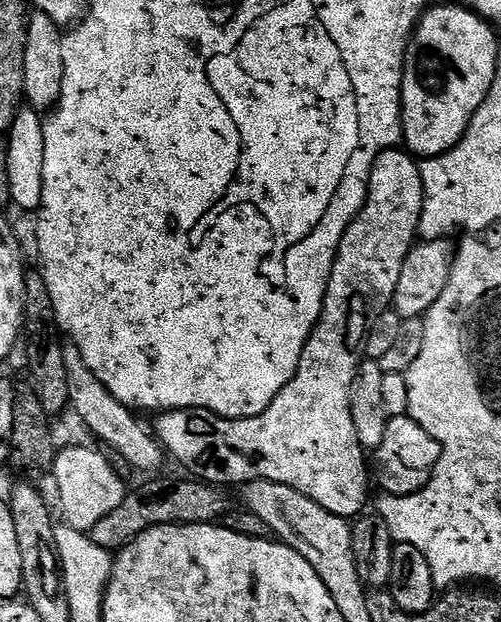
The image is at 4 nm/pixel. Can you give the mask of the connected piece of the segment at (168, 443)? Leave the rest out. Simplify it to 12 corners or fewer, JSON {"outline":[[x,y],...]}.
{"outline":[[379,154],[295,378],[263,414],[165,410],[214,486],[283,482],[366,511],[351,422],[369,321],[419,236],[420,163]]}

